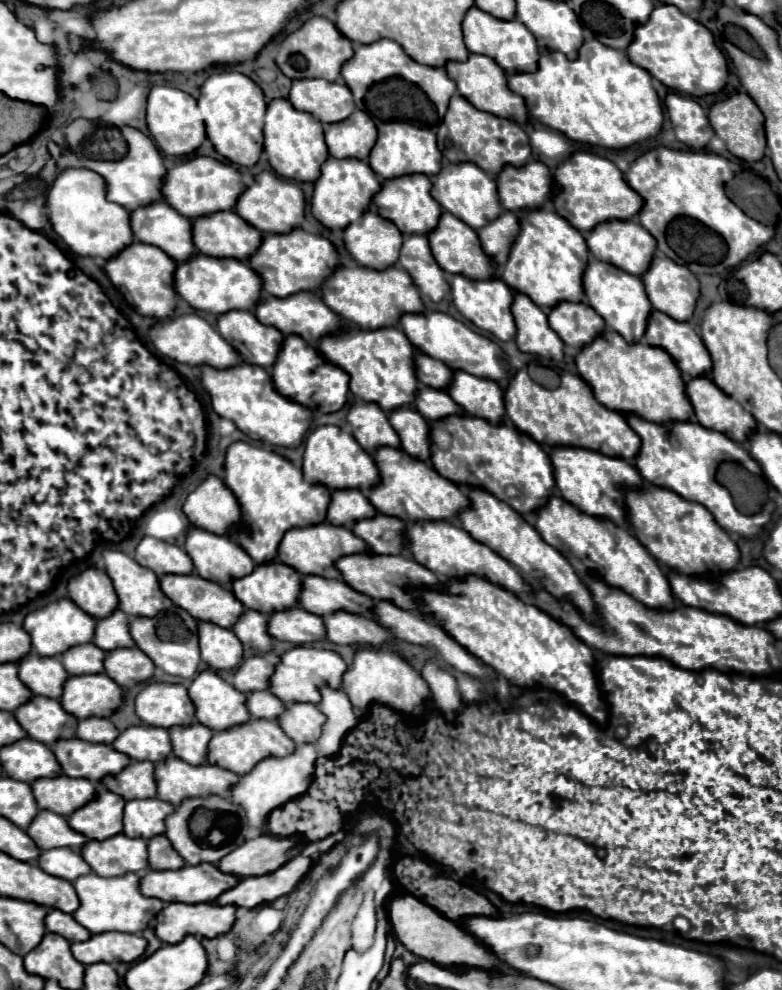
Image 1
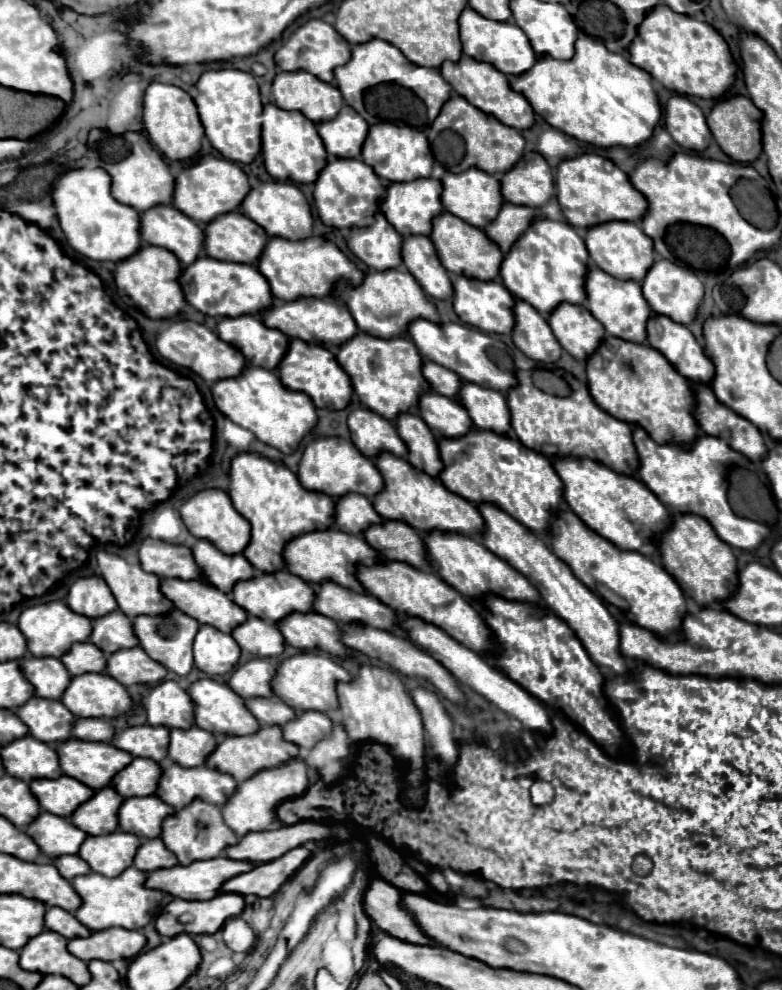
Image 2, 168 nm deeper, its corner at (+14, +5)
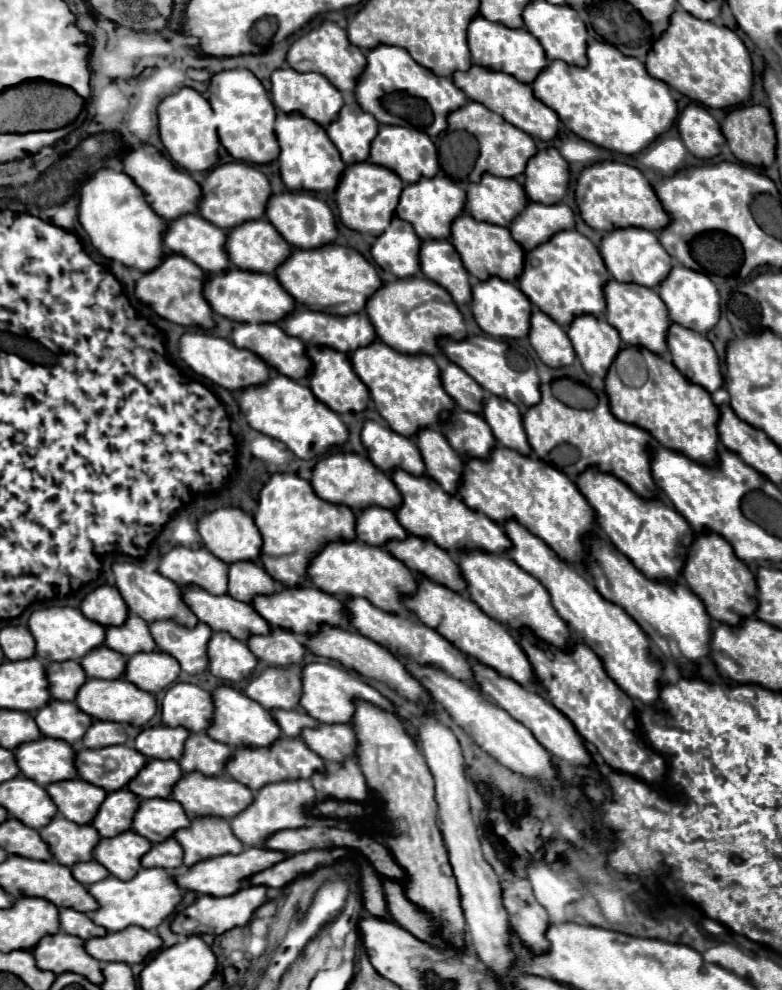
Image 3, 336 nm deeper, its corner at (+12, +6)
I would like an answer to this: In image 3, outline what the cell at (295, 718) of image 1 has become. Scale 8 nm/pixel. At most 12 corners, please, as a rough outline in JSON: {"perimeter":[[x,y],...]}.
{"perimeter":[[350,724],[306,728],[302,740],[320,758],[356,756]]}

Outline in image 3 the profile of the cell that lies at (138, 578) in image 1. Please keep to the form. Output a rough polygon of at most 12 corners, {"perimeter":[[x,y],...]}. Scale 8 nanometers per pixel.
{"perimeter":[[132,562],[114,564],[116,586],[148,624],[198,624],[182,588]]}

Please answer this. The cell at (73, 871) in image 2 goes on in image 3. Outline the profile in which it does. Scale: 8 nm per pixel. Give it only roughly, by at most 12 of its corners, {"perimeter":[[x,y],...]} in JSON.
{"perimeter":[[80,862],[72,874],[84,886],[110,876],[100,862]]}

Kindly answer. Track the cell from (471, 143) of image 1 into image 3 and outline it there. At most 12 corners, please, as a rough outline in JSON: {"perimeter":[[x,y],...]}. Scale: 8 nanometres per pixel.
{"perimeter":[[484,104],[448,116],[442,170],[458,184],[520,178],[534,140]]}

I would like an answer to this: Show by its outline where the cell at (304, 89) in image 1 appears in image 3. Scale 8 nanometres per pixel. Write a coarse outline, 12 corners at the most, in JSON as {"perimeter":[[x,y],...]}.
{"perimeter":[[280,68],[272,100],[324,128],[338,118],[342,94],[322,74]]}

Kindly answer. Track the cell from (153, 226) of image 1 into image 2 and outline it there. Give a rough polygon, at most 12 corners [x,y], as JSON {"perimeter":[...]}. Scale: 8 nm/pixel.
{"perimeter":[[172,205],[140,213],[144,243],[198,259],[202,227]]}

